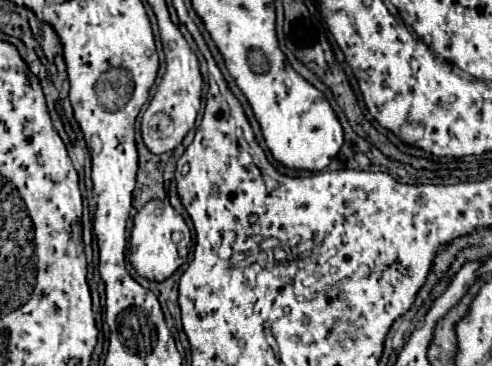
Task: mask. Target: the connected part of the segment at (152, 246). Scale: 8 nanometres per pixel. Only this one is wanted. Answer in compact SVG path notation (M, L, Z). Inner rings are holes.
M153 199L135 215L129 243L131 248L129 261L131 261L133 269L149 281L165 281L181 267L183 261L179 257L179 251L186 248L186 245L187 249L188 245L191 245L191 232L185 219L171 207L171 203L167 199L163 199L163 201ZM175 231L183 233L183 239L179 243L174 243L171 239L171 235Z

